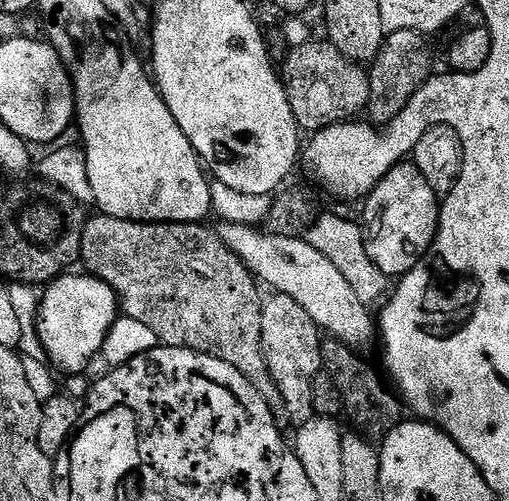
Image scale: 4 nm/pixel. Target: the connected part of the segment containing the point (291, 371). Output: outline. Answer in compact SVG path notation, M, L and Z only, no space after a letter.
M274 293L262 302L262 348L266 351L268 371L278 389L282 409L294 427L308 423L314 418L312 383L316 375L323 372L322 343L324 337L318 324L288 295Z

